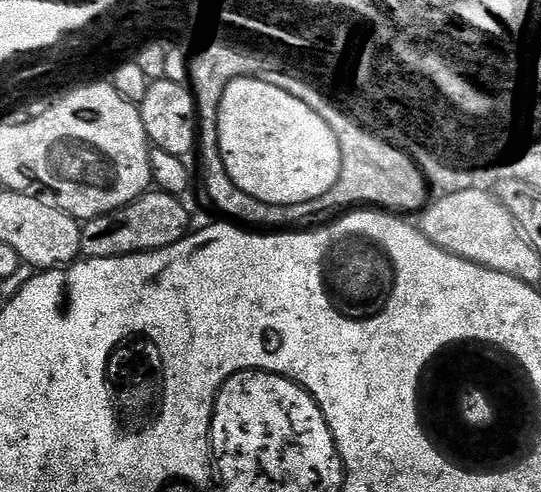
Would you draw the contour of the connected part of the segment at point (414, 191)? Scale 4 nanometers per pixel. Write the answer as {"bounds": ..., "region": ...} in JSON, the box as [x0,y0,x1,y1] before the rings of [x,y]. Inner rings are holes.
{"bounds":[198,74,430,230],"region":[[[293,74],[286,84],[286,94],[294,94],[298,102],[306,102],[330,130],[334,130],[334,138],[338,138],[338,146],[342,154],[342,170],[338,174],[338,182],[334,182],[332,189],[322,198],[314,198],[310,202],[291,204],[290,206],[278,206],[270,202],[262,202],[246,190],[242,190],[230,178],[222,158],[199,158],[198,164],[204,167],[204,192],[212,199],[212,204],[221,212],[221,217],[235,222],[240,226],[251,226],[256,230],[288,230],[293,226],[300,226],[303,220],[311,216],[320,216],[327,210],[328,204],[336,200],[340,210],[349,206],[379,206],[384,210],[399,210],[404,212],[419,213],[429,203],[430,195],[424,189],[424,176],[416,169],[417,161],[405,155],[393,153],[383,145],[372,140],[372,136],[364,136],[356,124],[348,124],[340,112],[328,108],[312,88],[306,87],[306,79],[303,76]],[[348,204],[348,205],[347,205]],[[396,208],[401,208],[396,209]],[[404,211],[404,212],[403,212]]]}

